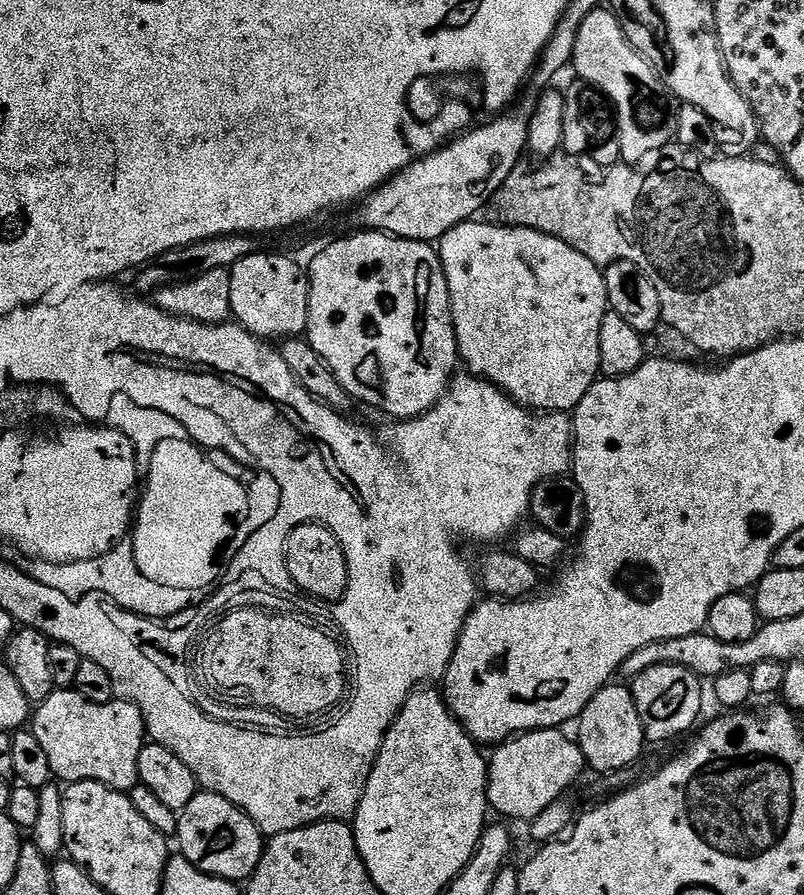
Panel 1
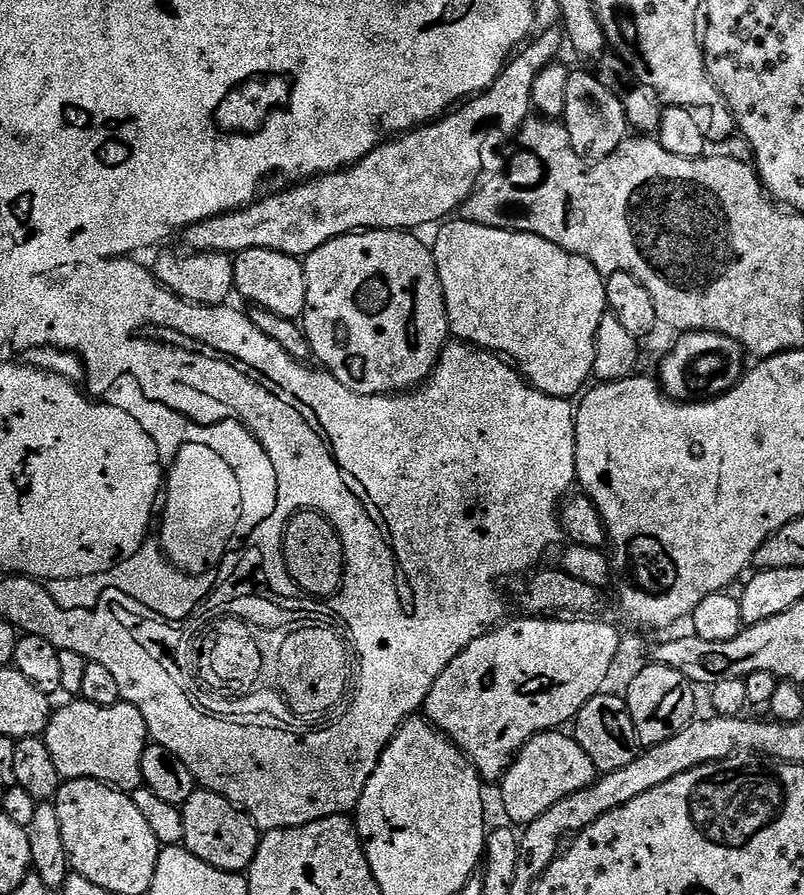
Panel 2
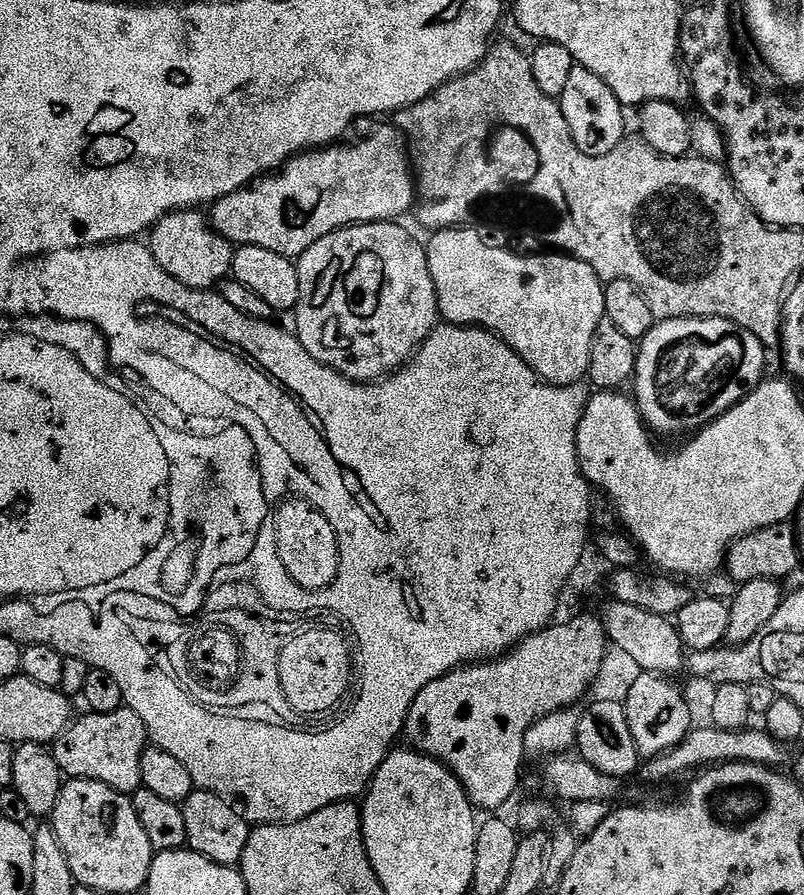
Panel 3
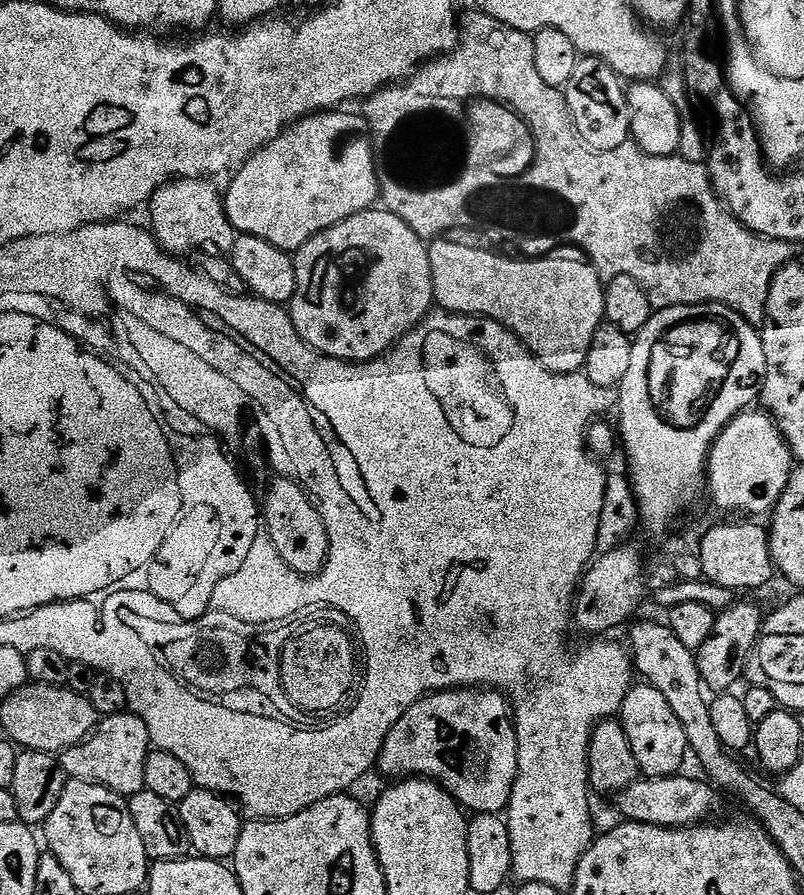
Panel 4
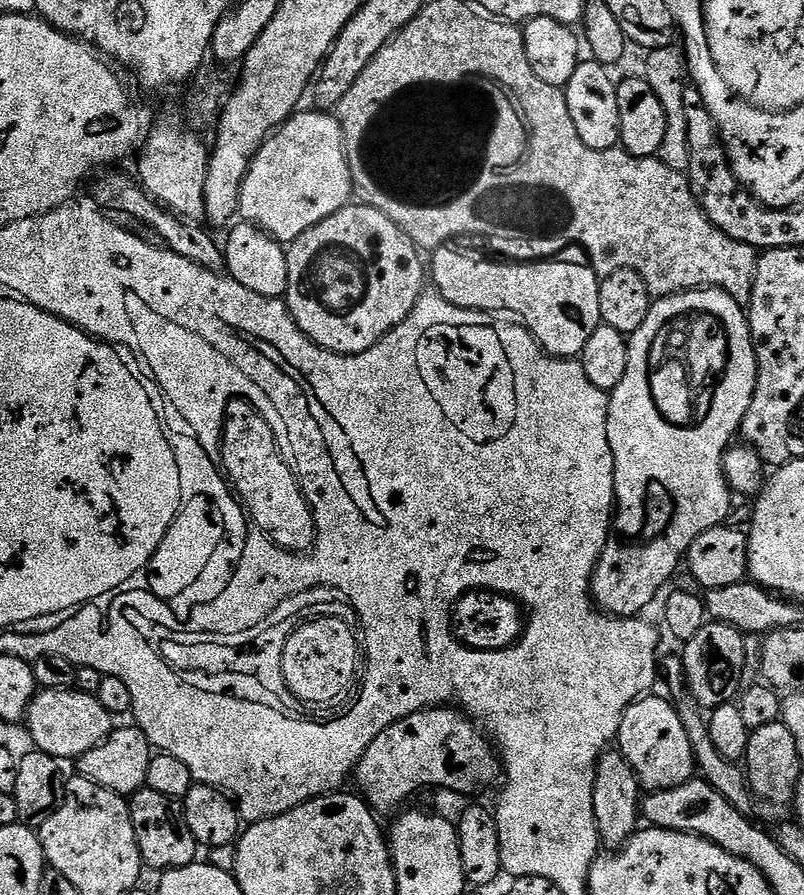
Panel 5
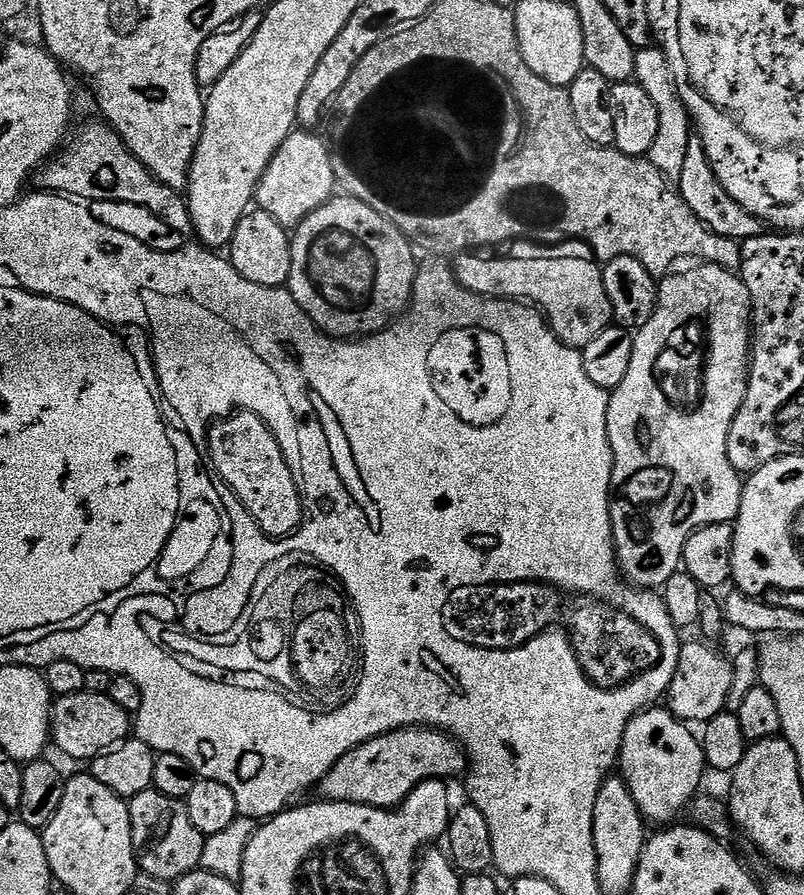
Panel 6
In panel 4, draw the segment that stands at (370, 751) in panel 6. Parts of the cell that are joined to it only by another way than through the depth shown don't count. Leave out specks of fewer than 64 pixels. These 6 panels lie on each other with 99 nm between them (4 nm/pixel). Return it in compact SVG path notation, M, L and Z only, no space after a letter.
M453 688L423 696L393 728L380 751L378 772L388 778L427 778L444 785L460 807L472 814L503 813L508 807L518 774L518 742L514 708L509 697L499 690Z

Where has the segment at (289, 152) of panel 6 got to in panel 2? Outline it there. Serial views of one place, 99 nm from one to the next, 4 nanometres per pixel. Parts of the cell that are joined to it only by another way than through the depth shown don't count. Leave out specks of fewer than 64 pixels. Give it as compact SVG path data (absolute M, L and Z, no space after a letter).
M559 27L548 28L540 37L538 36L531 42L525 43L519 54L513 55L512 59L504 65L500 77L492 83L487 92L473 95L467 103L457 107L451 114L427 126L417 127L407 134L385 139L366 158L362 158L357 164L341 168L338 172L293 183L289 192L280 192L277 196L266 197L265 200L257 199L237 212L227 212L224 216L206 218L197 224L189 224L182 232L184 244L188 247L185 249L192 254L198 252L235 254L257 248L278 250L287 256L303 258L318 250L318 246L339 236L348 236L352 232L420 230L416 228L424 228L427 224L436 226L447 221L449 217L463 209L464 204L481 183L480 171L484 168L484 147L488 144L488 135L491 132L519 133L520 127L533 115L534 78L538 78L538 74L542 74L546 66L554 63L559 57L556 55L559 54L560 47L565 47L566 44L566 37Z

